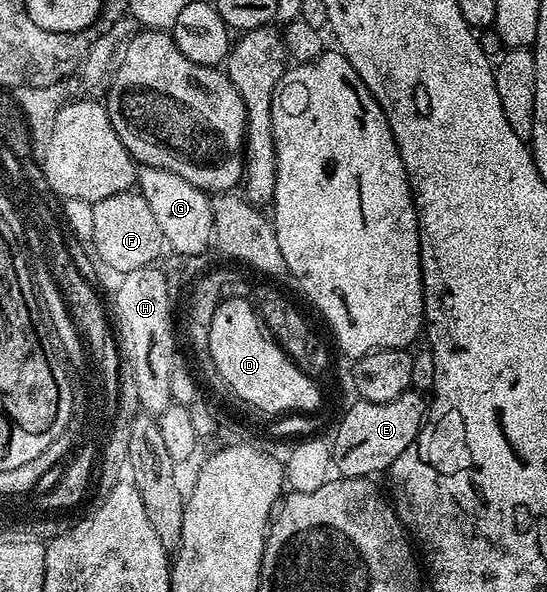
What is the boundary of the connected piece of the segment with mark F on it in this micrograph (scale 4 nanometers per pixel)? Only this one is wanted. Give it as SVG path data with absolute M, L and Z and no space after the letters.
M134 190L122 191L93 203L93 235L89 243L106 265L122 273L152 266L155 258L165 251L163 235L152 210L145 197Z

